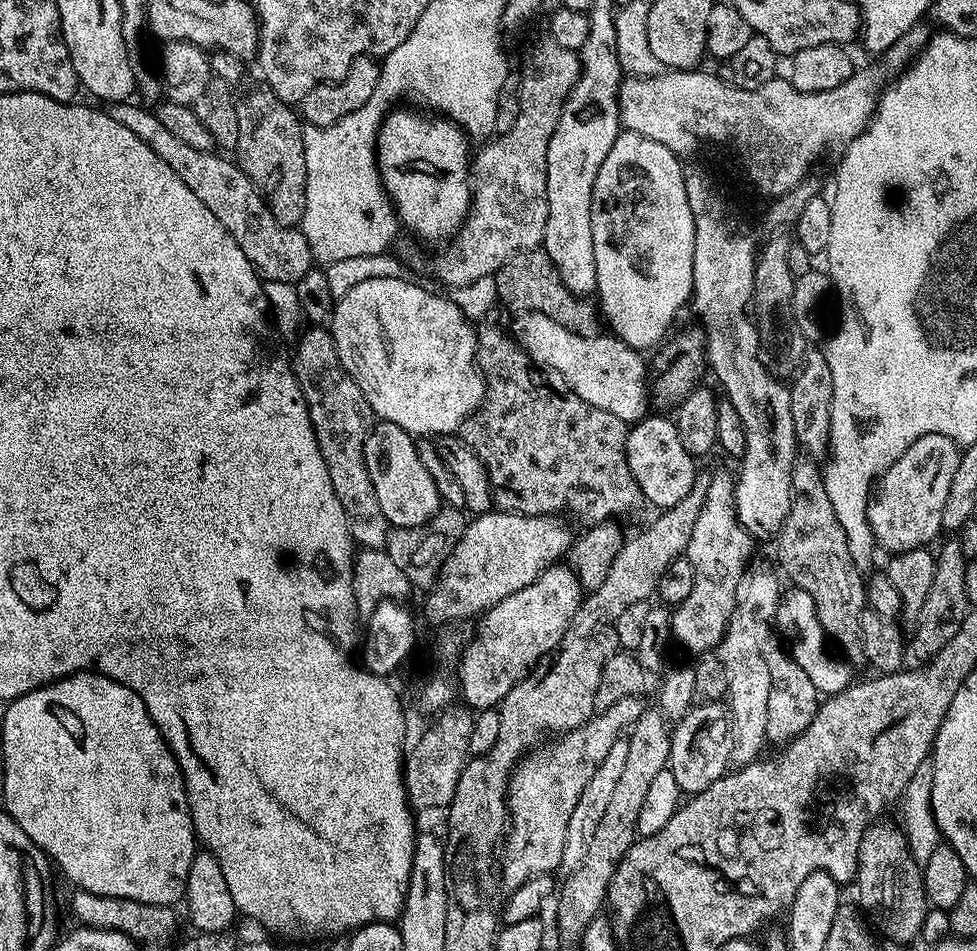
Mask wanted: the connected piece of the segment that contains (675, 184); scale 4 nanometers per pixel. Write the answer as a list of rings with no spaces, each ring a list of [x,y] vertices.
[[[624,130],[614,146],[610,146],[610,154],[606,154],[598,169],[598,178],[594,178],[590,230],[594,234],[598,308],[607,327],[608,324],[612,327],[609,328],[611,335],[637,350],[655,349],[669,335],[668,327],[680,307],[692,299],[694,214],[686,198],[685,169],[680,168],[680,160],[681,157],[662,146],[662,142]]]

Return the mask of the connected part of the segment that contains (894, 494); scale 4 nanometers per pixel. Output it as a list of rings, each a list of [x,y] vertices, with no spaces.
[[[926,434],[919,436],[911,446],[884,471],[877,479],[874,491],[868,497],[868,521],[872,531],[873,541],[880,544],[888,554],[905,552],[931,545],[936,535],[941,535],[942,510],[946,507],[946,493],[950,491],[950,482],[958,470],[961,449],[957,441],[946,438],[942,434]]]

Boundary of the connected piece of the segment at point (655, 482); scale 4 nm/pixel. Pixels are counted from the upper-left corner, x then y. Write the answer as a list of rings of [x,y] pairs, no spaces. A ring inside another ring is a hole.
[[[649,414],[643,420],[635,421],[629,427],[626,438],[626,462],[630,466],[630,474],[634,474],[634,482],[638,482],[640,495],[656,507],[663,510],[674,506],[674,502],[682,502],[686,494],[694,486],[698,469],[697,461],[682,446],[682,438],[678,438],[678,430],[667,415]]]

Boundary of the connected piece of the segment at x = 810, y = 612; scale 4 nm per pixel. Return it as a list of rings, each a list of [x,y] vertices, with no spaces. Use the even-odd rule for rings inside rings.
[[[796,585],[785,587],[781,591],[779,604],[775,610],[773,620],[775,631],[784,636],[788,645],[788,652],[798,666],[809,675],[810,682],[814,683],[817,693],[829,696],[841,692],[851,683],[851,667],[841,658],[834,657],[827,652],[826,637],[821,630],[821,623],[818,622],[817,606],[814,604],[814,598]]]

